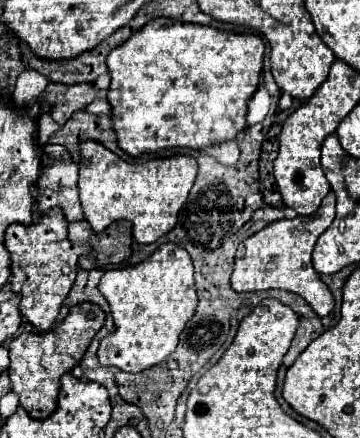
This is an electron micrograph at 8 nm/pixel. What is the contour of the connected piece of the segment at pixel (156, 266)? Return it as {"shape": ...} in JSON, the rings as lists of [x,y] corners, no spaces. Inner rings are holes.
{"shape":[[[164,243],[138,265],[108,269],[98,289],[114,317],[114,331],[102,339],[98,359],[106,367],[118,367],[128,373],[140,373],[168,359],[198,303],[192,259],[184,247],[174,243]]]}

